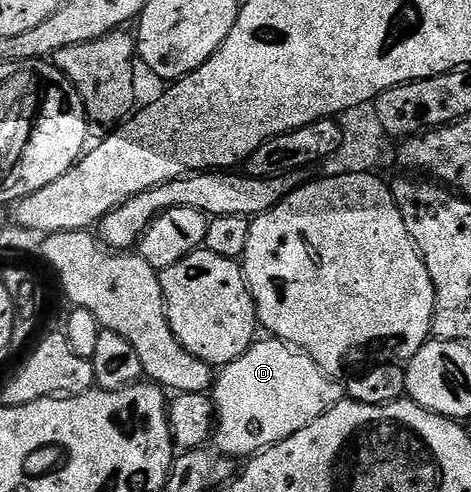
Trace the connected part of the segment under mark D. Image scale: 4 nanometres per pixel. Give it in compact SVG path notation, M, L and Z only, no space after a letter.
M275 338L257 339L251 348L246 350L232 364L223 365L221 374L214 384L214 448L221 456L237 458L236 456L251 457L266 448L272 448L278 442L298 434L310 422L322 418L326 410L330 410L340 400L345 399L343 387L335 384L329 373L322 371L312 359L297 350L293 345L286 344Z

